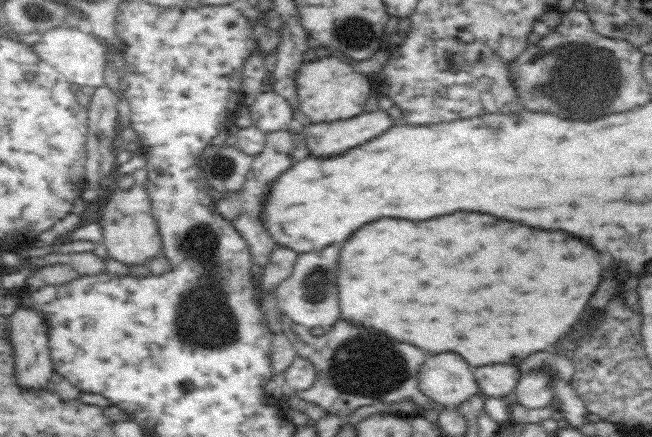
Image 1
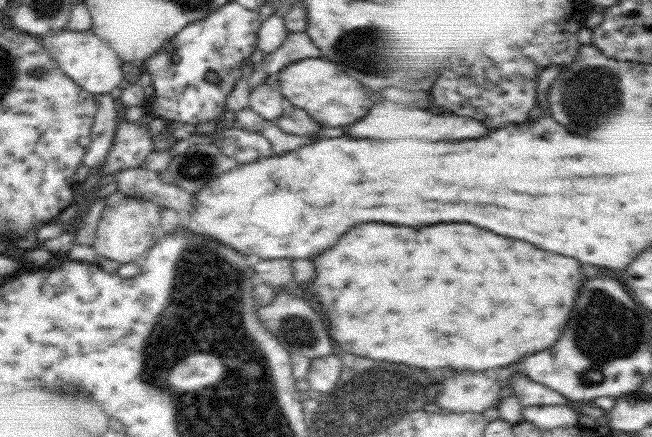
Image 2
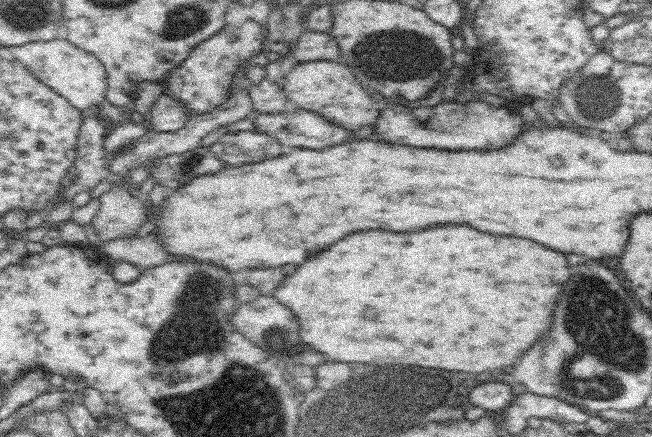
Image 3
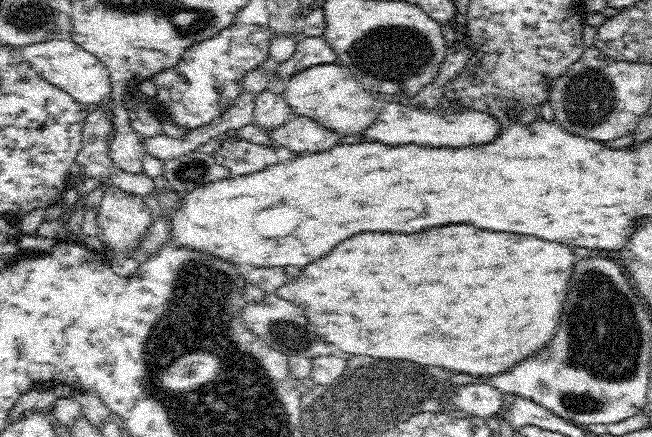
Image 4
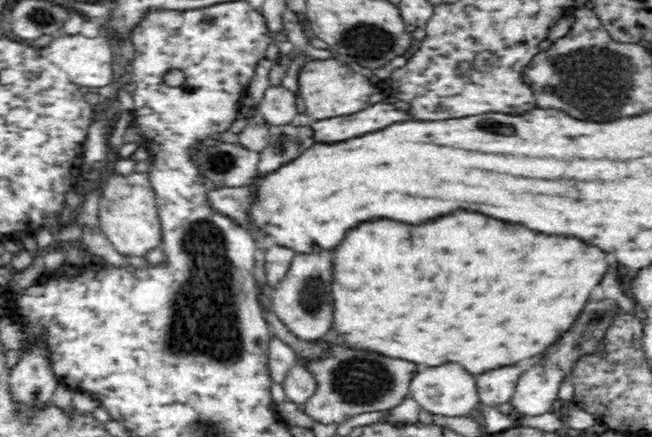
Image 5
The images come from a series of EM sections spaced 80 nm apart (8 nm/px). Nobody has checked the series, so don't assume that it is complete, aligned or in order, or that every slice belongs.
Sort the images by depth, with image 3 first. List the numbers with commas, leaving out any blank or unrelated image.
3, 4, 2, 5, 1

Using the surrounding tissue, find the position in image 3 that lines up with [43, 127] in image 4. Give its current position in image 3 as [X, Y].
[41, 131]

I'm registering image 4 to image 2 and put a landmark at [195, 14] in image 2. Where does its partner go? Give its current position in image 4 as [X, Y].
[197, 28]

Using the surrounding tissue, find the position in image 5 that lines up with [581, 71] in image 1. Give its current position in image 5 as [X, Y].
[589, 71]

